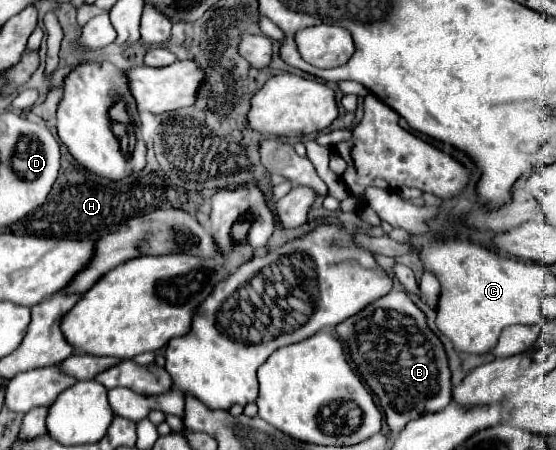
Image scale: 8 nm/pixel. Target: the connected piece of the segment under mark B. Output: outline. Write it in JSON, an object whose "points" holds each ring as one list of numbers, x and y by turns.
{"points":[[392,290,390,294,378,298,358,314,346,318,342,324,338,324,336,334,340,340,348,344,350,358,356,364,360,376,364,382,370,386,370,390,376,394,378,404,384,410,386,424,394,434,398,434,410,420,420,418,422,414,434,414,442,412,448,402,452,400,450,396,450,366,448,366,448,356,446,350,440,342,440,338,428,328,426,314,410,300,406,290]]}

